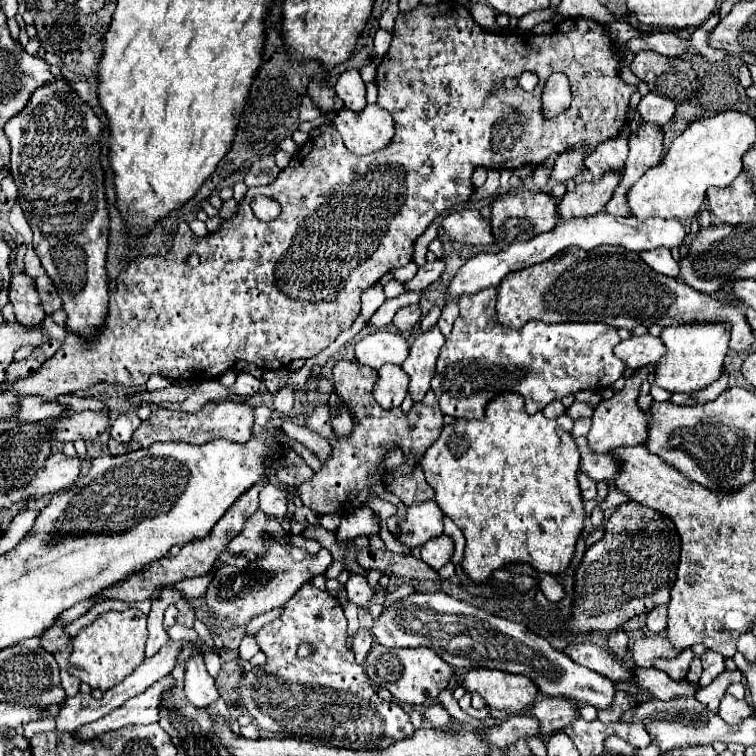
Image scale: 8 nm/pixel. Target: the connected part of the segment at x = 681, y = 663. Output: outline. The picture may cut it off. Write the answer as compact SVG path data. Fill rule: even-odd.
M691 649L683 650L672 660L657 659L654 667L665 671L673 680L684 679L695 654Z

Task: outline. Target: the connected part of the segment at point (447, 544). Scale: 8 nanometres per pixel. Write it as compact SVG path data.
M447 535L433 537L421 547L421 561L427 563L433 571L439 571L445 563L449 563L451 555L453 555L453 539Z

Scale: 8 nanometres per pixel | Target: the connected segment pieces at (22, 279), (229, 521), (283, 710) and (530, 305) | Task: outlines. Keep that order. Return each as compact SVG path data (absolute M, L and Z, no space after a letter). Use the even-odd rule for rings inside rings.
M25 273L13 275L11 285L9 285L9 301L15 307L17 323L21 323L29 329L39 327L43 323L43 319L47 317L41 307L41 299L37 295L35 283Z
M263 483L253 485L243 497L239 497L233 507L229 507L229 511L225 513L225 517L221 517L221 521L217 521L217 525L213 525L213 529L209 531L207 537L203 539L195 539L189 545L183 545L181 551L175 557L161 557L153 563L149 563L149 569L143 569L141 573L133 573L133 577L127 577L125 581L119 581L119 585L113 585L113 589L105 589L101 595L105 599L115 599L115 601L127 601L127 603L135 603L135 601L145 601L153 595L153 591L157 591L159 587L167 587L167 585L175 585L177 581L183 579L191 579L191 577L199 577L205 575L215 559L219 557L219 553L223 553L229 545L229 541L241 531L243 523L257 511L259 507L259 491L261 491Z
M305 583L303 589L299 589L299 593L295 593L295 597L291 597L285 605L281 617L259 629L255 641L267 655L267 663L265 667L255 667L245 673L245 679L239 681L239 695L259 729L317 739L339 749L387 749L389 745L413 735L413 725L403 707L393 701L379 699L365 675L365 669L355 661L355 653L347 645L347 619L343 615L343 607L327 591ZM299 643L313 643L315 653L307 659L297 659L295 651Z
M601 245L593 251L577 249L575 253L559 253L557 257L509 273L497 287L497 321L511 329L521 329L527 321L539 319L543 323L563 323L563 321L599 321L611 327L635 329L637 325L681 325L681 323L705 323L723 321L731 325L729 347L737 353L747 353L755 343L753 329L745 321L745 309L741 305L721 303L715 297L703 295L693 287L659 275L647 267L645 261L633 251L621 247ZM599 279L599 291L595 281Z

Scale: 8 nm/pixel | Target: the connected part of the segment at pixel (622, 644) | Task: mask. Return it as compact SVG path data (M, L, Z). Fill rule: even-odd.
M621 629L619 631L613 631L609 635L607 643L609 643L609 647L611 647L611 651L613 651L615 657L621 657L623 659L629 653L629 649L627 649L627 633L621 631Z

